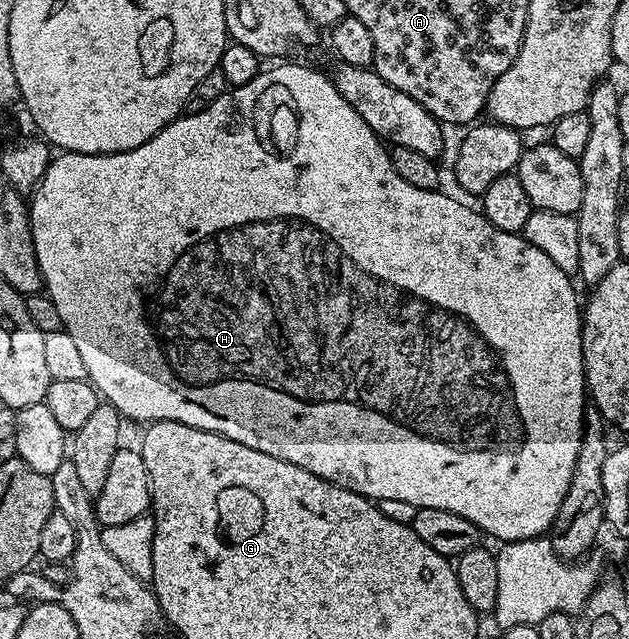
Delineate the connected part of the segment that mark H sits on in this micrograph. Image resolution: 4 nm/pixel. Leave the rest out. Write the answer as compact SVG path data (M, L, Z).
M285 61L276 64L273 70L265 69L250 84L233 86L214 104L205 110L185 113L176 117L166 128L162 128L146 144L133 150L123 150L117 154L70 154L60 152L49 161L42 180L30 195L28 208L28 225L32 228L34 252L38 256L38 268L44 277L44 290L50 300L58 308L58 316L62 316L62 327L76 341L80 349L82 361L86 364L88 381L96 387L103 401L112 405L125 418L136 422L151 424L162 420L174 420L182 424L190 424L190 428L202 428L215 434L226 436L230 440L238 440L240 447L254 448L254 452L266 452L270 456L278 456L278 460L286 460L290 464L298 464L298 468L306 468L306 472L314 472L327 482L346 488L363 498L373 500L407 500L418 508L442 508L446 512L458 512L458 516L466 516L470 524L480 529L481 535L497 538L497 543L517 542L527 538L539 538L547 535L552 529L552 521L558 516L558 508L562 508L562 500L566 496L566 488L570 488L570 474L574 472L574 464L578 460L578 448L584 435L584 411L586 409L586 383L584 380L584 357L582 356L582 302L576 299L576 290L572 287L573 279L546 252L534 248L520 234L502 232L494 228L484 219L479 209L471 210L464 202L451 198L448 194L440 194L439 189L423 190L414 188L414 184L406 184L398 172L394 172L392 155L385 143L368 127L366 120L338 92L327 73L315 70L312 66L299 66L296 62Z

